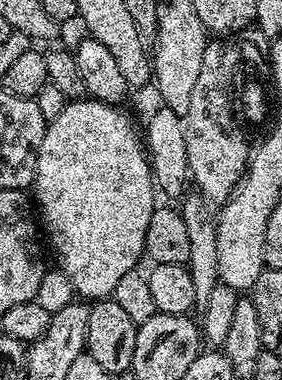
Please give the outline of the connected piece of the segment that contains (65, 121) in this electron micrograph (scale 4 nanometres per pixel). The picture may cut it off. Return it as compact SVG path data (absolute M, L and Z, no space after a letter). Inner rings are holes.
M91 99L69 100L62 115L48 122L48 131L38 151L34 205L38 210L47 244L48 241L52 244L55 264L63 273L70 275L70 283L74 283L76 292L80 295L111 294L118 279L126 275L129 269L137 268L136 256L138 259L144 257L144 229L150 223L150 215L158 203L152 168L148 166L148 155L145 146L141 144L141 134L131 125L130 118L123 117L122 110L123 108L110 107Z

